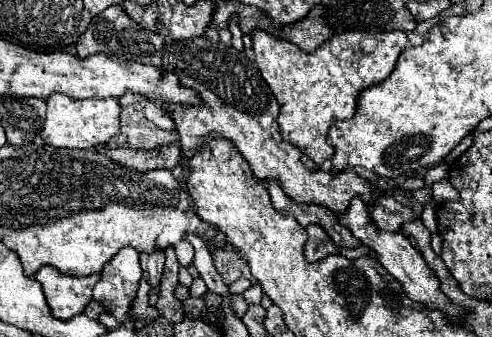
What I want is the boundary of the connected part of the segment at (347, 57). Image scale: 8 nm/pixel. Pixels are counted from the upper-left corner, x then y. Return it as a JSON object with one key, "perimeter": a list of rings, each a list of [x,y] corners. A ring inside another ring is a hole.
{"perimeter":[[[253,30],[255,62],[281,106],[277,122],[283,140],[301,148],[317,166],[329,160],[333,154],[327,144],[329,126],[335,120],[355,114],[361,90],[383,82],[393,72],[405,46],[407,36],[401,30],[377,34],[349,30],[333,36],[315,52],[303,52],[287,40],[275,38],[263,30]]]}

